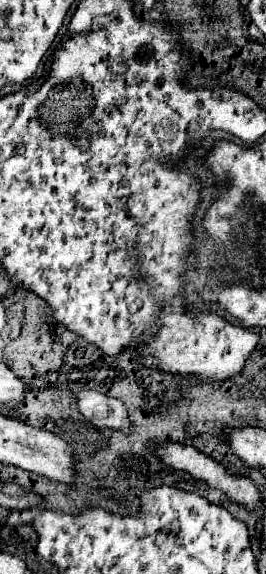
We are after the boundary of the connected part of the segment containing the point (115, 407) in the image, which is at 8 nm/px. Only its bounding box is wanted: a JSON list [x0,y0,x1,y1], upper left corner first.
[75,390,133,434]

